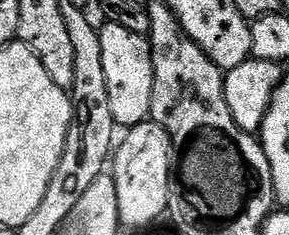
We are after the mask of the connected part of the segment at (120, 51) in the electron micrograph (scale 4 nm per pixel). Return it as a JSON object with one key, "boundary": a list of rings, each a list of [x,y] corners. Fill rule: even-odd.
{"boundary":[[[106,21],[101,24],[98,36],[100,37],[100,50],[104,60],[104,78],[108,81],[108,105],[112,108],[112,117],[119,128],[129,129],[147,122],[152,109],[152,53],[150,40],[140,33],[132,33],[132,29],[124,29],[124,25]]]}

